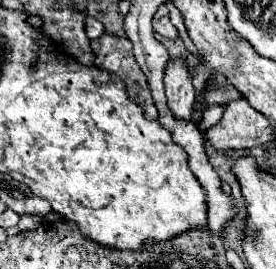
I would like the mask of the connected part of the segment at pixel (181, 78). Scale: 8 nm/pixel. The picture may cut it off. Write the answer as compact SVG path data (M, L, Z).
M169 60L165 70L165 90L167 90L167 104L173 116L193 122L195 92L183 60Z

